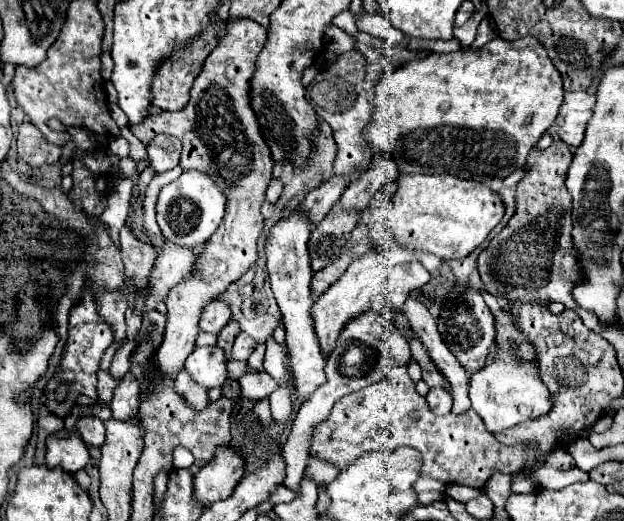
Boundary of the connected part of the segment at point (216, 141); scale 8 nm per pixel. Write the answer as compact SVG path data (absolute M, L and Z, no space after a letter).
M229 19L227 35L207 57L201 75L195 79L187 107L181 111L149 115L143 123L131 127L133 135L145 145L159 133L179 137L183 143L179 165L183 169L199 169L207 173L227 195L225 217L217 233L213 233L205 243L205 251L197 259L197 271L191 279L173 287L165 301L169 309L167 327L163 341L155 351L155 365L167 377L175 377L183 369L187 355L195 349L199 333L197 323L203 307L221 295L229 283L237 281L257 261L257 237L263 229L261 205L265 203L265 191L271 181L273 159L271 151L267 151L263 133L259 131L259 121L251 111L249 81L265 43L267 31L263 31L259 23L251 19Z

